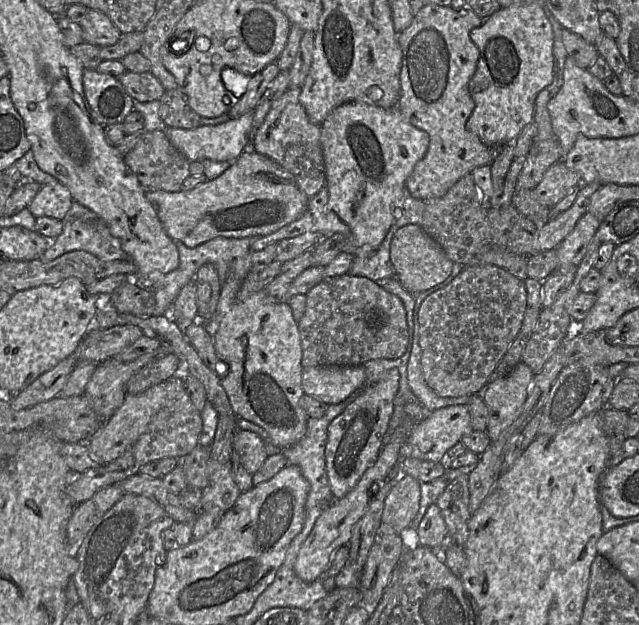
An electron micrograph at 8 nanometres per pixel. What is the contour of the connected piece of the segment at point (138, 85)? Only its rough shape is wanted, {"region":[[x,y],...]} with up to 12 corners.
{"region":[[151,72],[117,79],[134,100],[159,101],[166,91]]}

